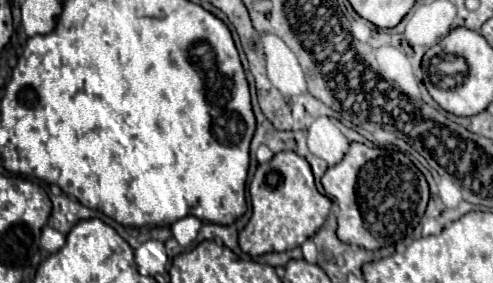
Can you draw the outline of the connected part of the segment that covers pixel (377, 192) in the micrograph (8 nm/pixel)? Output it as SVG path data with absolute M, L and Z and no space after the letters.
M360 142L350 144L350 150L342 158L342 162L326 170L326 174L322 176L322 186L326 196L338 204L338 238L346 244L356 244L366 250L378 250L408 236L418 226L428 204L426 178L406 154L386 148L368 148Z

